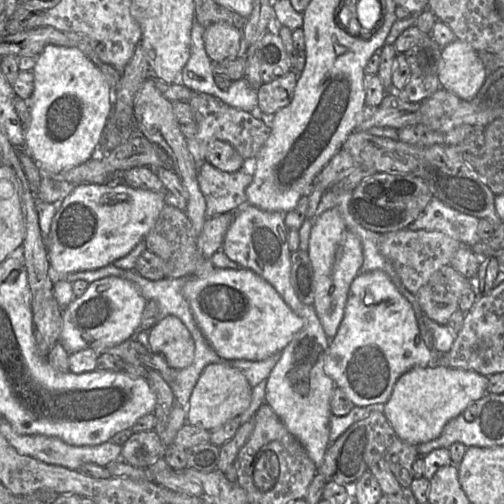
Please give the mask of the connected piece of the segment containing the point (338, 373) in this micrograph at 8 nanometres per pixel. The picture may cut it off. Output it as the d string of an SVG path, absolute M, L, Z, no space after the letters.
M374 270L359 273L350 286L343 319L335 337L329 342L324 371L354 406L372 410L389 400L395 383L404 373L414 367L425 368L438 365L439 362L445 363L443 355L425 344L411 303L399 292L388 274Z

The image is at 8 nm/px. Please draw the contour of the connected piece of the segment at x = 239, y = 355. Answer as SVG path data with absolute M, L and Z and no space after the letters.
M216 268L205 277L191 277L183 295L190 305L195 320L210 346L226 360L262 361L283 351L303 328L304 321L283 300L276 289L250 269Z

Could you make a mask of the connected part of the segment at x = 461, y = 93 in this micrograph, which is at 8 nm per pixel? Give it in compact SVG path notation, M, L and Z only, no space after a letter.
M455 39L441 50L440 86L463 100L471 100L482 87L488 71L469 44Z

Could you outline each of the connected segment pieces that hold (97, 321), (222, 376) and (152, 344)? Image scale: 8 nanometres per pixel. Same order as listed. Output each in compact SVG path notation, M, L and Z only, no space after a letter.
M108 276L89 284L85 293L62 311L60 340L68 353L83 349L105 349L120 344L139 330L146 300L133 282Z
M213 363L202 371L187 405L187 423L212 431L232 418L242 414L251 403L252 387L244 374L237 368Z
M164 317L148 330L147 335L150 351L162 355L170 368L184 369L193 362L194 340L178 317Z

